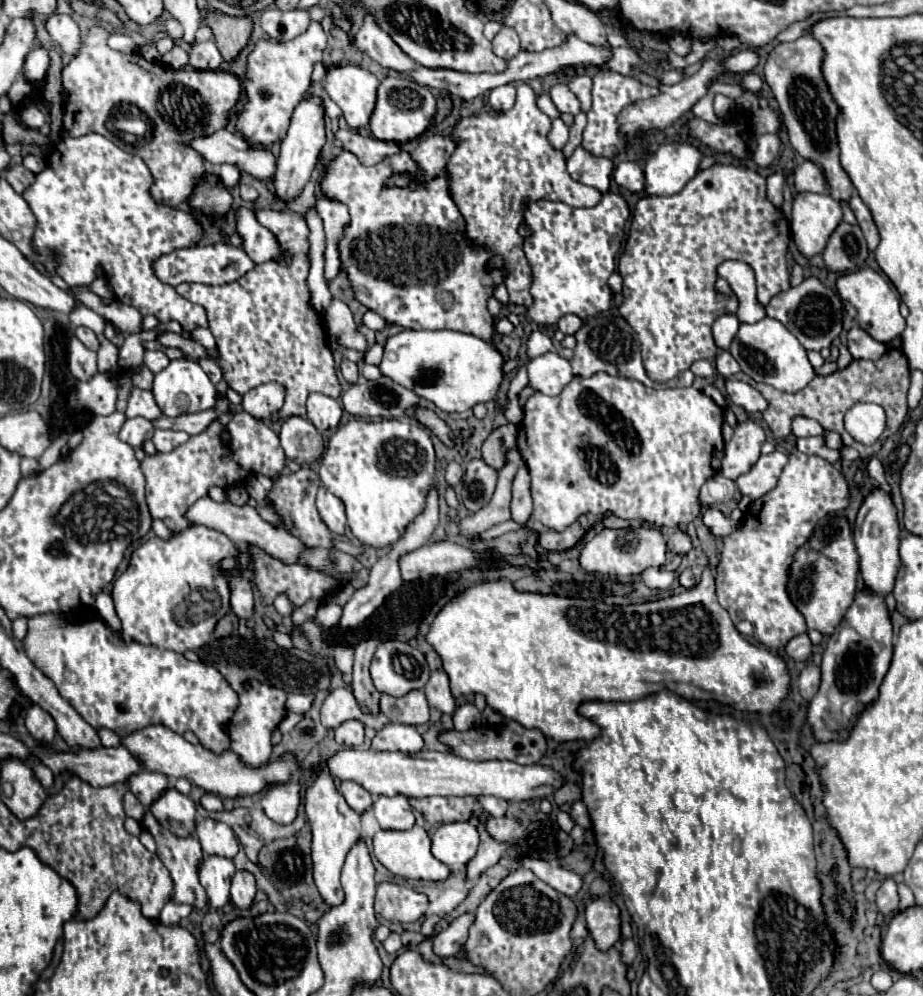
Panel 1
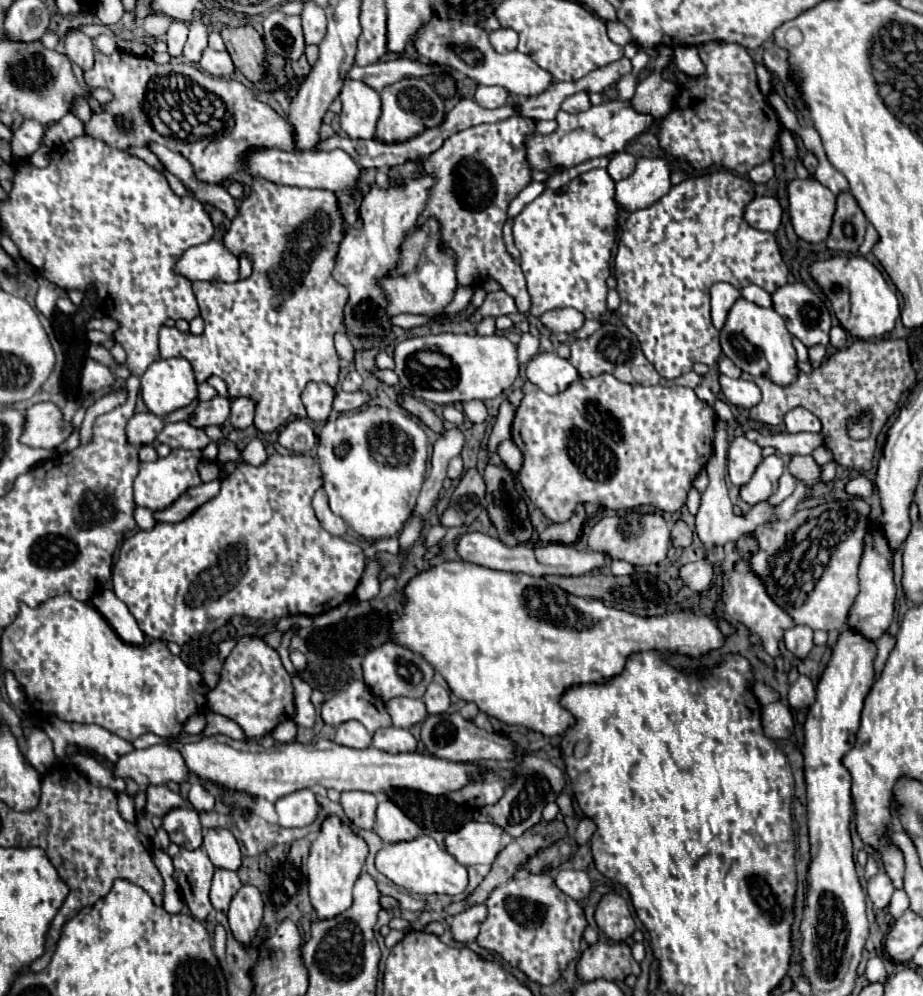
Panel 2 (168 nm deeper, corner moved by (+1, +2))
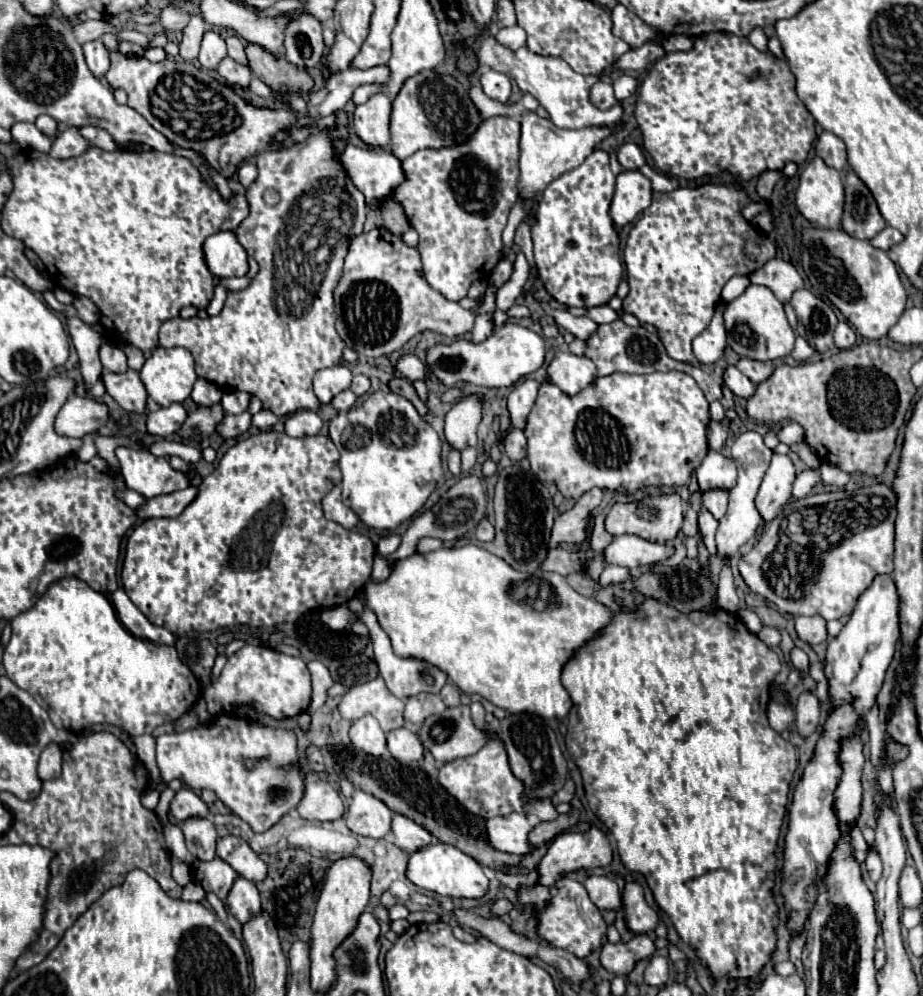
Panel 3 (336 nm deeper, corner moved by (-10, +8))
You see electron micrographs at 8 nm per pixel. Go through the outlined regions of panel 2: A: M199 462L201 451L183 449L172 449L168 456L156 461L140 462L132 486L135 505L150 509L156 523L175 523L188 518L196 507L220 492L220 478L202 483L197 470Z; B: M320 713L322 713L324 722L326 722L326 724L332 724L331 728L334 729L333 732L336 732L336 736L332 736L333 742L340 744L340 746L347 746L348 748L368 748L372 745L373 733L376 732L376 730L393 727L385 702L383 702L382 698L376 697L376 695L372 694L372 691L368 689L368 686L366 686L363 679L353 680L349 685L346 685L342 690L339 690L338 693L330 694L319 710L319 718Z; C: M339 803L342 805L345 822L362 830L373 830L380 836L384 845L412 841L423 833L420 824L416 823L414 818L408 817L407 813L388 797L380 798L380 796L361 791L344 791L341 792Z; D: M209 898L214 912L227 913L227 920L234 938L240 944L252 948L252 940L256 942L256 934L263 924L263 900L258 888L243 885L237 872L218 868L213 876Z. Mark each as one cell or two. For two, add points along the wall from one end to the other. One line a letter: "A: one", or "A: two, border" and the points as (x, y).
A: two, border (201, 483), (189, 486), (172, 503), (153, 512)
B: two, border (333, 728), (347, 719), (356, 719), (372, 735)
C: two, border (380, 798), (375, 809), (373, 829)
D: two, border (242, 884), (230, 901), (227, 913)

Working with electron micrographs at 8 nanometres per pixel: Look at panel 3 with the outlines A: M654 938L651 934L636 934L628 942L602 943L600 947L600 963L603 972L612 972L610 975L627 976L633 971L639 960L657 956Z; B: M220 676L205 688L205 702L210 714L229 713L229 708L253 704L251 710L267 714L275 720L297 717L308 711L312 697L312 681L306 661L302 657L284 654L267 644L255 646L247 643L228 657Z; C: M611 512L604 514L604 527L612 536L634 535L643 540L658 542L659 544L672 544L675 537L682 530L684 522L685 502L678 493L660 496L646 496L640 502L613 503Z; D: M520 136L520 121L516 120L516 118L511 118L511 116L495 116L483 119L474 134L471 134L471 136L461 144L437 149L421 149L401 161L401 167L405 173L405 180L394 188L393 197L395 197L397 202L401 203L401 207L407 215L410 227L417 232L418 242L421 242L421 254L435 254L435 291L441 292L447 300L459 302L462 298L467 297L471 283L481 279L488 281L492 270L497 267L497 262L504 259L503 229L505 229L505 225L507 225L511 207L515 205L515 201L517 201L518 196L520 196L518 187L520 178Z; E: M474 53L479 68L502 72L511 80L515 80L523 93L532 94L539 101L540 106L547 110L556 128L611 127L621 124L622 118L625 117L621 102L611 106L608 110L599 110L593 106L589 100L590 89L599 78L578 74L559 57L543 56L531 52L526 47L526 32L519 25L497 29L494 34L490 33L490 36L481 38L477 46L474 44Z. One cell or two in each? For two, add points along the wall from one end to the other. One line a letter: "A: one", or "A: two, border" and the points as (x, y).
A: one
B: one
C: one
D: one
E: two, border (494, 34), (493, 36), (499, 42), (513, 50), (521, 46), (525, 47)

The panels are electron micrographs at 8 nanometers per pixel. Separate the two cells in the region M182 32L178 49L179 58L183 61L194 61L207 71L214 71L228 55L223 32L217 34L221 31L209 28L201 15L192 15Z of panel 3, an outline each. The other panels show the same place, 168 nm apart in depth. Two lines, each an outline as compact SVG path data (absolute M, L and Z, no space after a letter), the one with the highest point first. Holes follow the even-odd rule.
M192 15L189 22L183 29L181 41L178 42L180 51L179 58L183 61L194 61L200 52L201 41L209 25L203 20L201 15Z
M217 28L206 29L205 35L201 41L200 52L196 58L197 64L207 71L214 71L218 68L219 62L228 55L226 43L224 42L224 34Z

